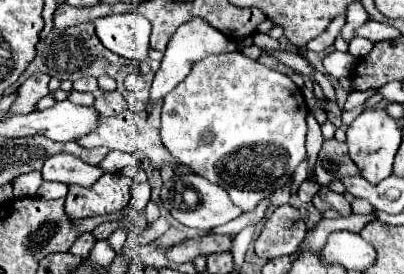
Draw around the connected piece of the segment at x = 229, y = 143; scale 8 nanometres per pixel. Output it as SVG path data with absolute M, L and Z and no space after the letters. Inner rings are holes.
M239 51L209 55L197 61L181 85L165 97L161 109L161 141L181 165L221 185L243 211L253 211L261 199L285 187L295 167L305 159L305 115L307 105L301 89L283 73Z

